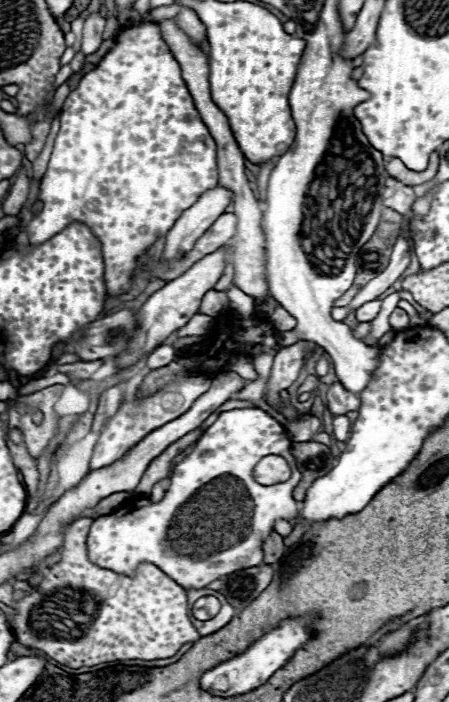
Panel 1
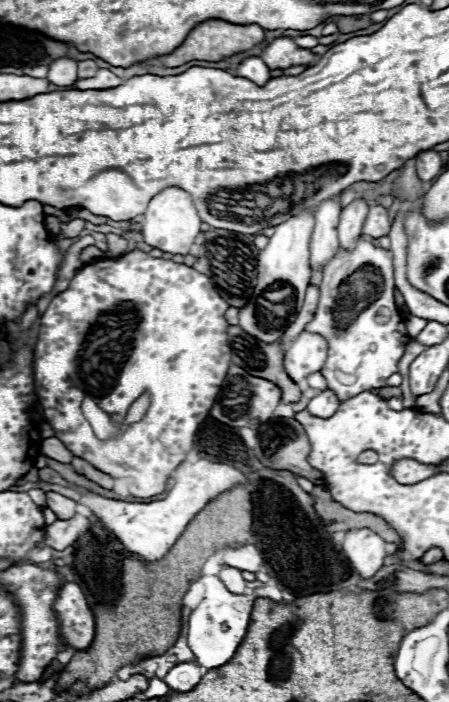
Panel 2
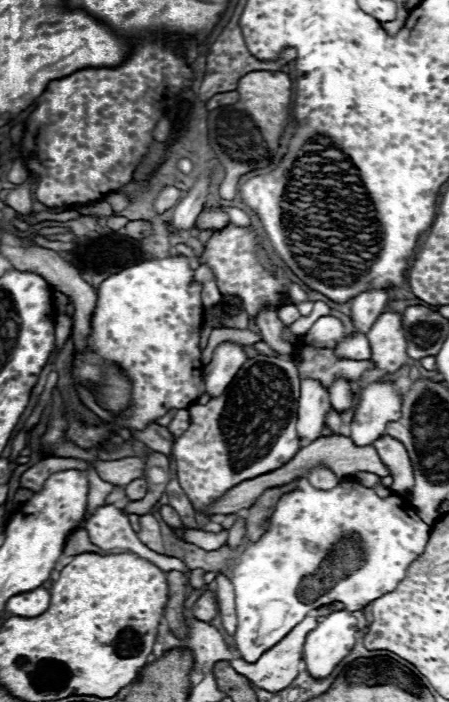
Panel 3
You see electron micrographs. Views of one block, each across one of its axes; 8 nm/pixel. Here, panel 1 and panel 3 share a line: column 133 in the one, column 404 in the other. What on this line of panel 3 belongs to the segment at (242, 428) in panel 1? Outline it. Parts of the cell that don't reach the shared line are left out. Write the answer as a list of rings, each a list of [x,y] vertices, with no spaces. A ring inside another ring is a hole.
[[[302,478],[298,488],[282,496],[274,506],[266,534],[258,542],[248,544],[238,564],[234,564],[230,580],[236,594],[238,628],[234,642],[240,658],[256,662],[318,606],[342,602],[346,610],[354,612],[362,610],[382,594],[392,592],[404,578],[410,562],[424,552],[428,536],[430,526],[418,518],[414,506],[408,506],[396,494],[382,500],[372,488],[366,488],[356,480],[342,480],[332,490],[316,490],[306,478]]]

